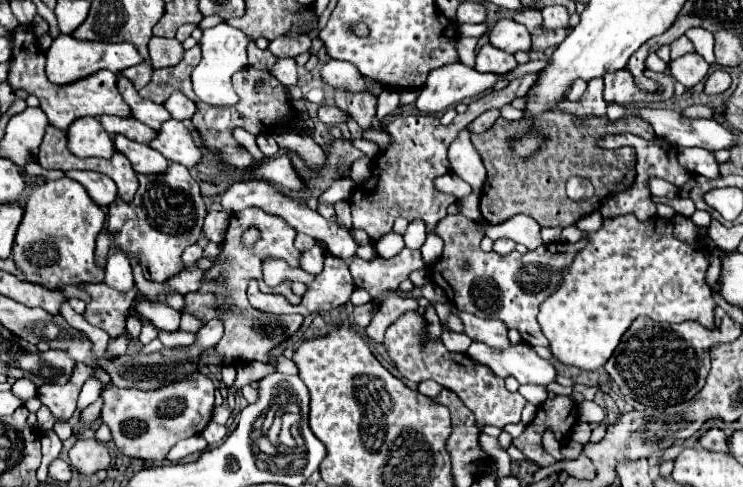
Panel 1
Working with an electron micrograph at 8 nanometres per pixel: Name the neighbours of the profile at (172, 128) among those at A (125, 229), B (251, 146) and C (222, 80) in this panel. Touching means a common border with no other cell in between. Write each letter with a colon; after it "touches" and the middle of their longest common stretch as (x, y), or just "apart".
A: touches (180, 164)
B: apart
C: apart

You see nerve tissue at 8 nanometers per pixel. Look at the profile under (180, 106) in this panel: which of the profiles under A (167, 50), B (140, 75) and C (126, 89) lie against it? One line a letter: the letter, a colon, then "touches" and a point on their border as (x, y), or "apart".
A: apart
B: apart
C: touches (167, 111)

